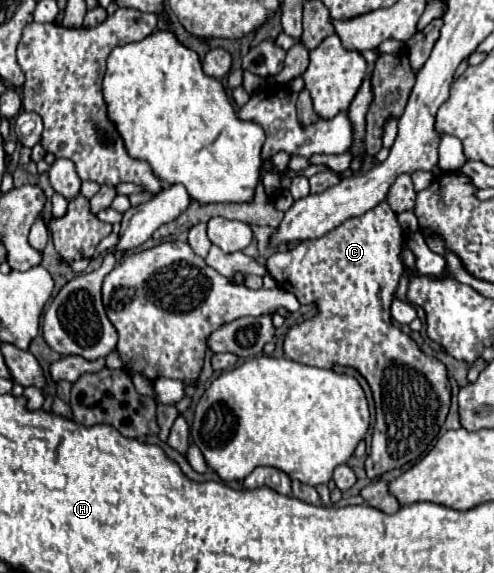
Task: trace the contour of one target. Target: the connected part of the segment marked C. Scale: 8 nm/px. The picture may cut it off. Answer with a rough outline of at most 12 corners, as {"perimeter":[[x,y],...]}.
{"perimeter":[[383,201],[267,259],[311,321],[285,355],[353,367],[369,479],[419,459],[445,365],[391,321],[403,229]]}

